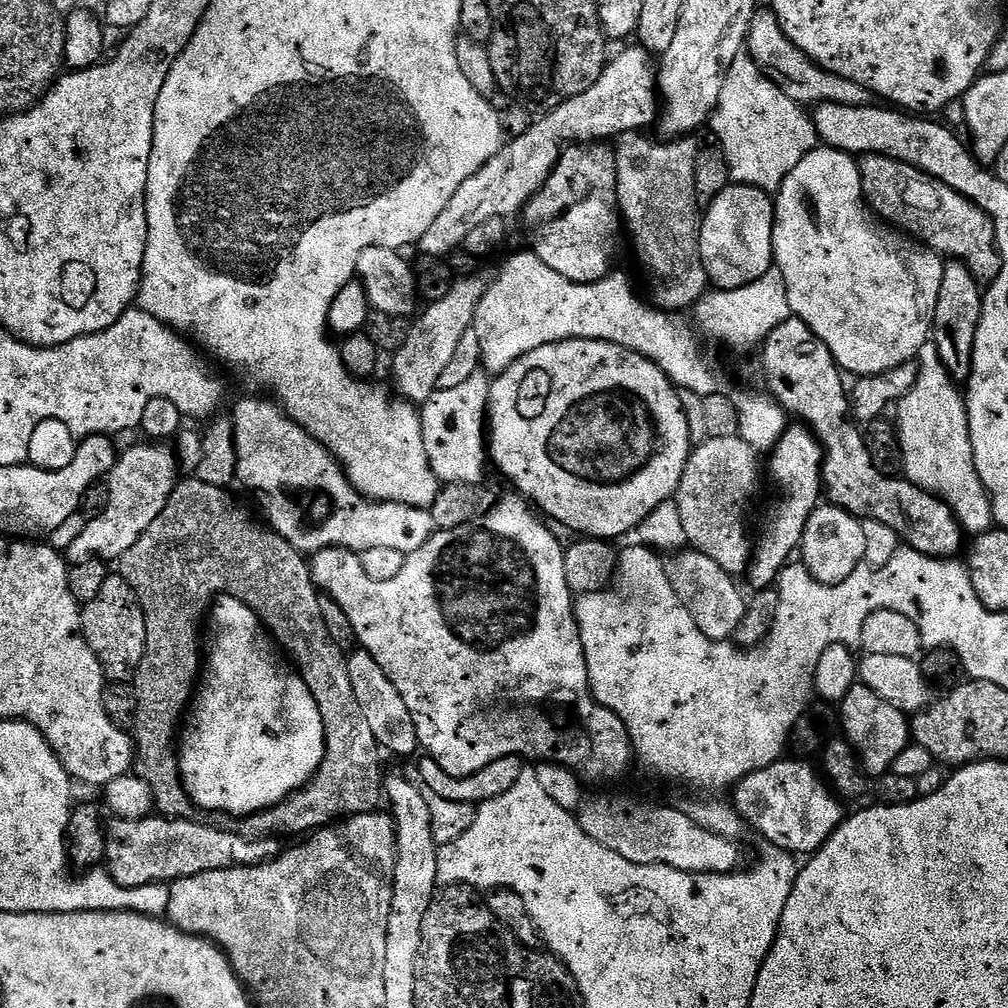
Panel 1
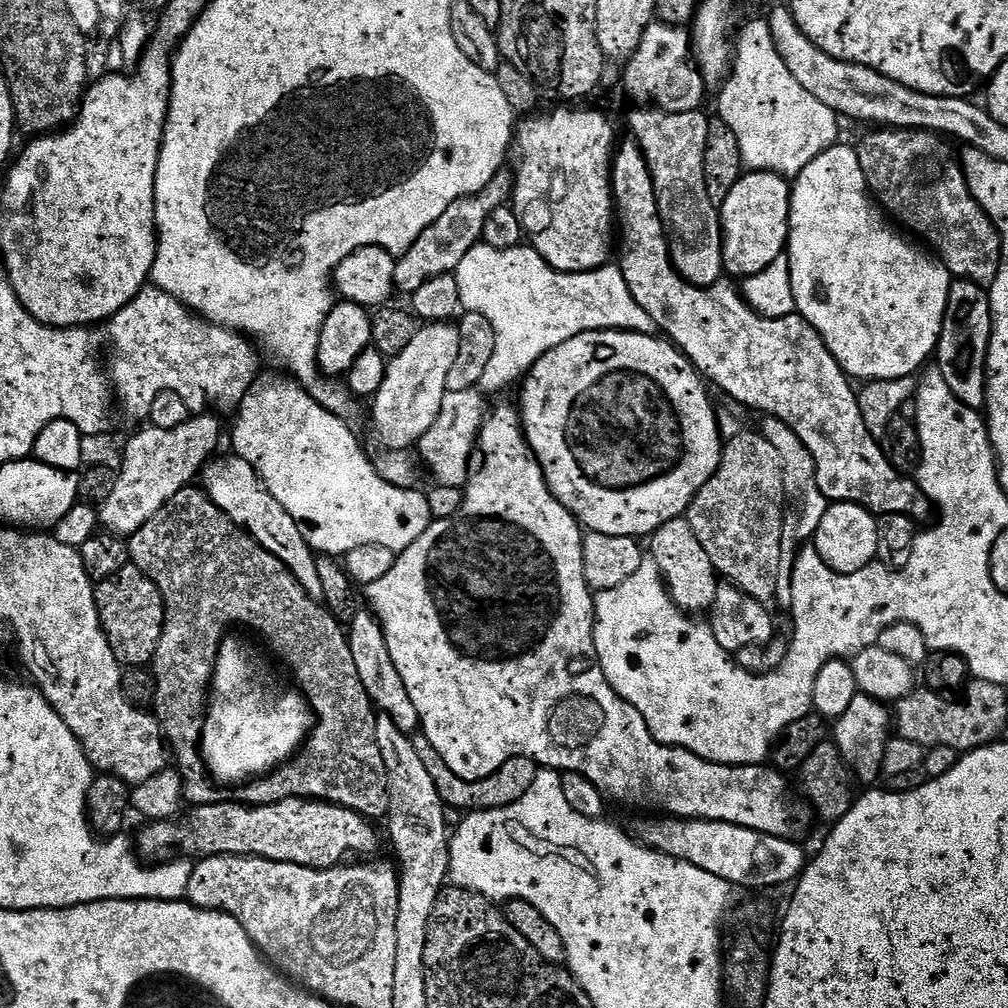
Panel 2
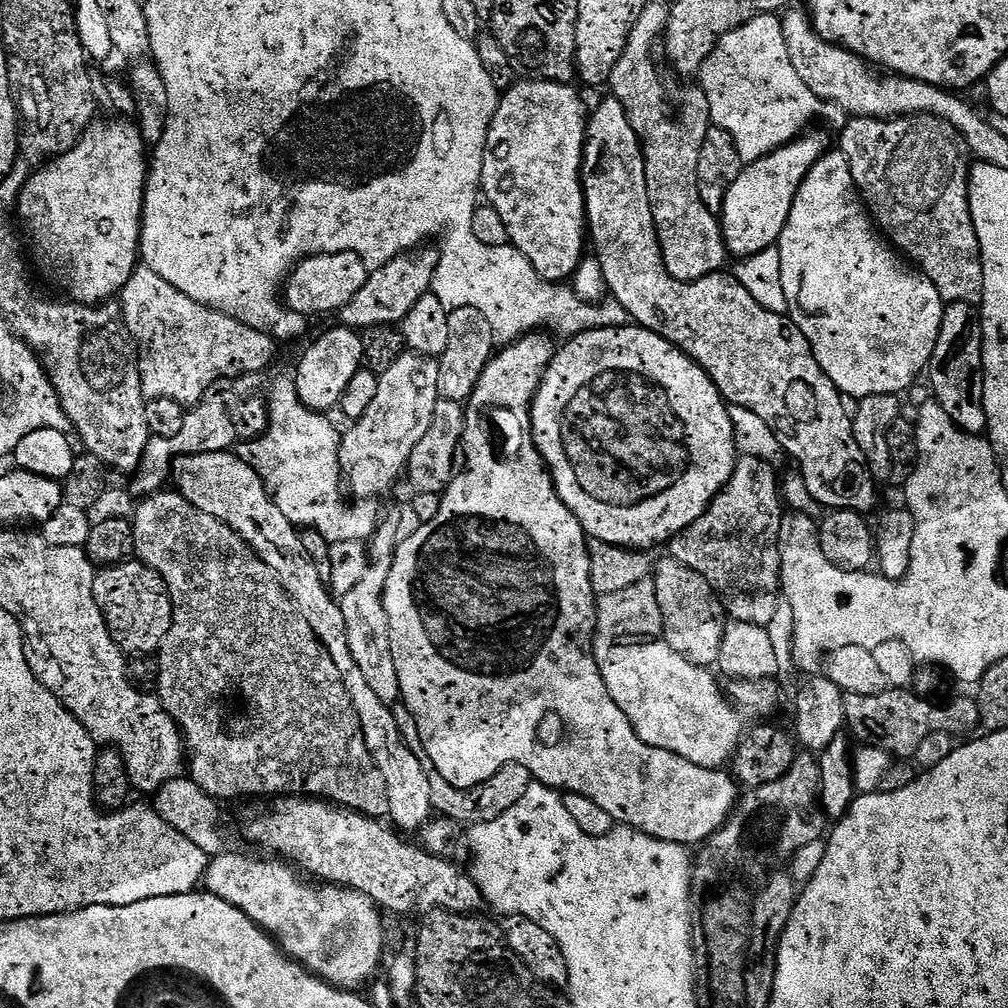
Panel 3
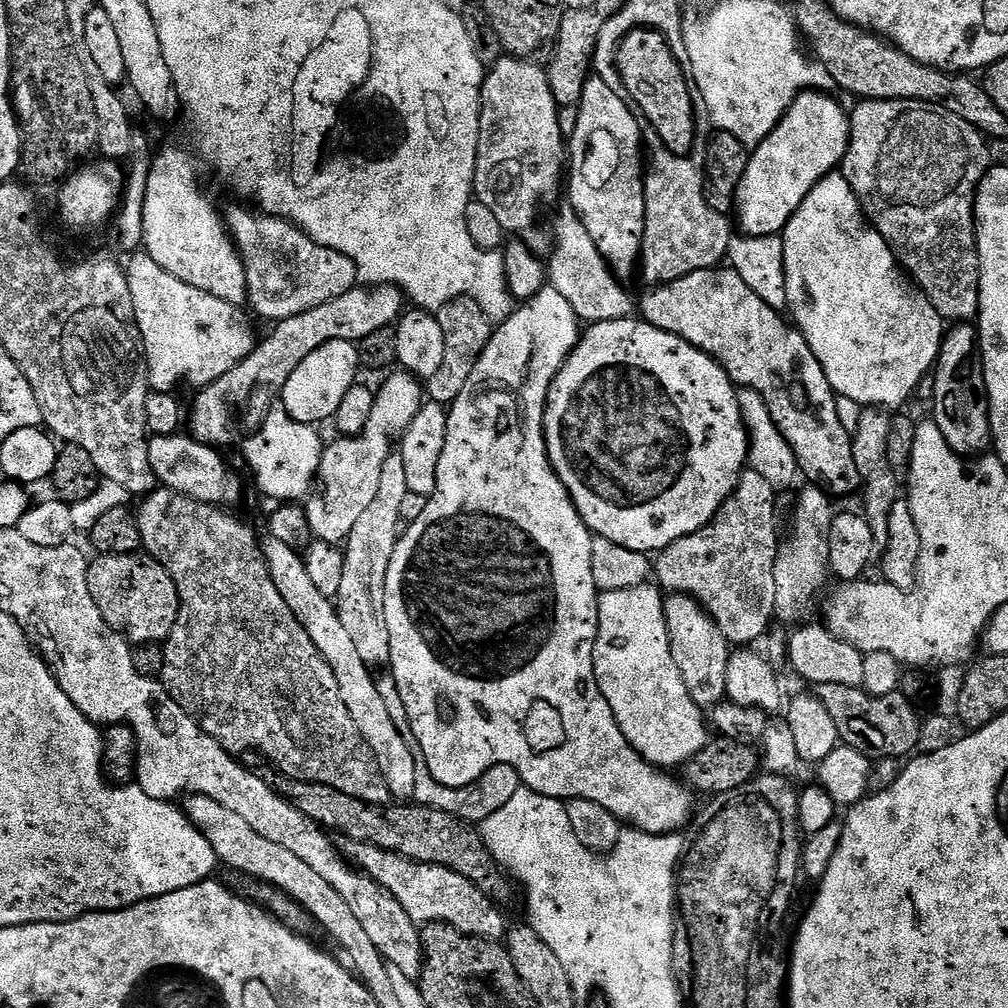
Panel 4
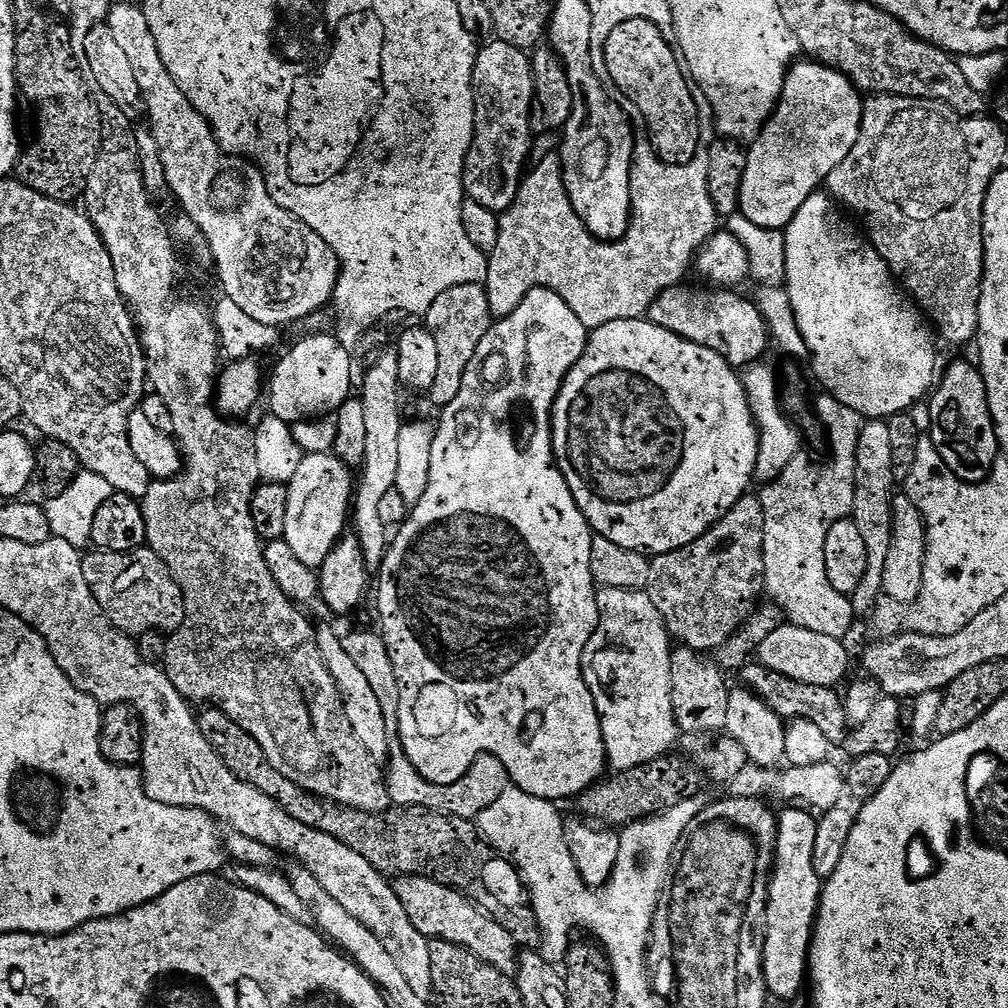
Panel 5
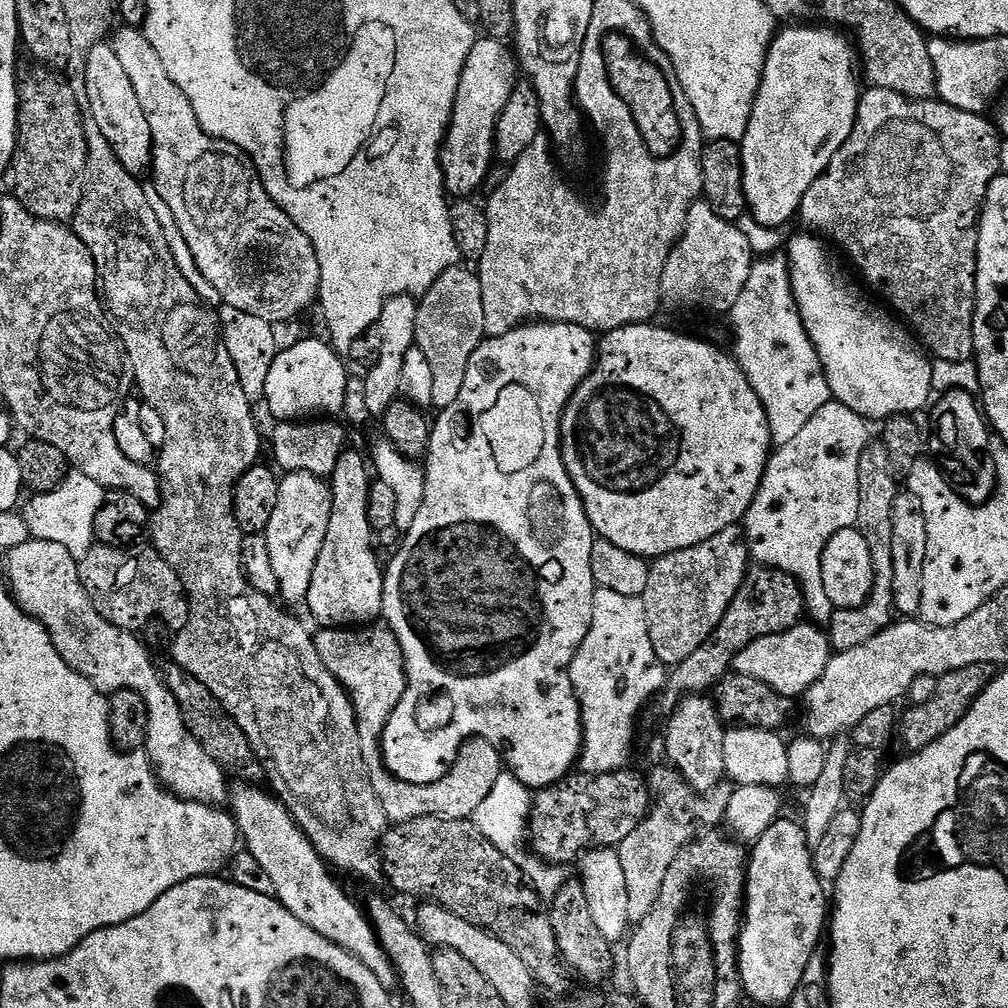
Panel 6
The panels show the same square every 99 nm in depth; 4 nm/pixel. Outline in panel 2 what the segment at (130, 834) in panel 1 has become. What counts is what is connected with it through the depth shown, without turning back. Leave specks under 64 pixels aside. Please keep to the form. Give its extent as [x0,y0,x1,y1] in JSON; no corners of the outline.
[134,799,380,868]

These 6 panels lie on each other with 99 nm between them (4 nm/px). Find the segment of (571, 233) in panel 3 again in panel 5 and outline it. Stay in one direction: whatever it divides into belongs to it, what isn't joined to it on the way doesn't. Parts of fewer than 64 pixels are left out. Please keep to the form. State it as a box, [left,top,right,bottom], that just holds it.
[464,39,536,214]

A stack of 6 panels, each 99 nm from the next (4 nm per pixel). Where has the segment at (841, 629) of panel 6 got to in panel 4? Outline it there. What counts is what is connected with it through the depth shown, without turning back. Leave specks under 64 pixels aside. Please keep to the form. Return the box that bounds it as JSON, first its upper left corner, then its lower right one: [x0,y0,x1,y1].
[852,406,898,550]

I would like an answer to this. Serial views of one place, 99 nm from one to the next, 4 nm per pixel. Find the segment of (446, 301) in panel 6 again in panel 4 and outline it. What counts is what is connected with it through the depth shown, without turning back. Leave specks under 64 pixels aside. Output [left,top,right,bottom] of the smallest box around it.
[426,296,494,406]

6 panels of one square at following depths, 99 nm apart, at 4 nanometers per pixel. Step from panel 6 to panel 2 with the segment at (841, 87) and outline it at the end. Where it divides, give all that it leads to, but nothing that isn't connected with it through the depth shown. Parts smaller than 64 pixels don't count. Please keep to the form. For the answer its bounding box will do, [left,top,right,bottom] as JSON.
[719,171,790,278]

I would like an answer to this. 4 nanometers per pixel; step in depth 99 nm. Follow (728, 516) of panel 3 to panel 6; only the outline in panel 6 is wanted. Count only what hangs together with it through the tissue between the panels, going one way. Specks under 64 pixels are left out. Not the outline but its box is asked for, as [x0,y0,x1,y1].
[642,524,749,664]

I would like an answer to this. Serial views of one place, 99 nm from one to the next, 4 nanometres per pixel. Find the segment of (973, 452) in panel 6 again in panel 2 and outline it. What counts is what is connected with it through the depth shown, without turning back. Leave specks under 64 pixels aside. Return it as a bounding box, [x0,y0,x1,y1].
[934,279,992,410]

